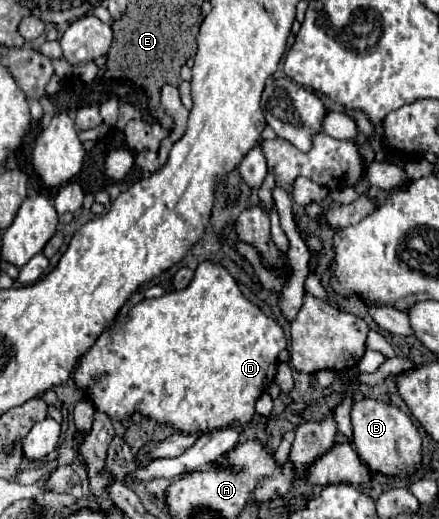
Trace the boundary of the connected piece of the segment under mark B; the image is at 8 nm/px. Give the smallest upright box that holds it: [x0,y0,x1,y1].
[352,398,422,480]

